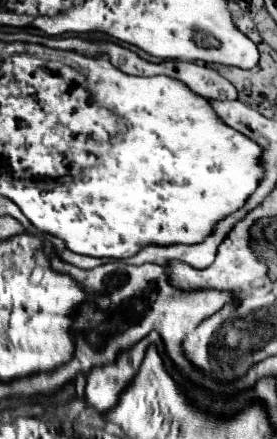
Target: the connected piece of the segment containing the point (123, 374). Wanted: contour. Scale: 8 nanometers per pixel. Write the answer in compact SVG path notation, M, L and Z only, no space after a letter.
M153 332L147 338L143 338L141 342L137 342L137 346L133 346L133 350L127 350L125 354L121 354L121 358L115 364L93 370L93 374L89 374L89 378L87 378L87 388L85 388L87 406L95 408L101 416L109 414L117 406L123 390L137 376L139 366L145 358L145 350L151 344L157 346L157 352L163 352L161 338L157 332Z

